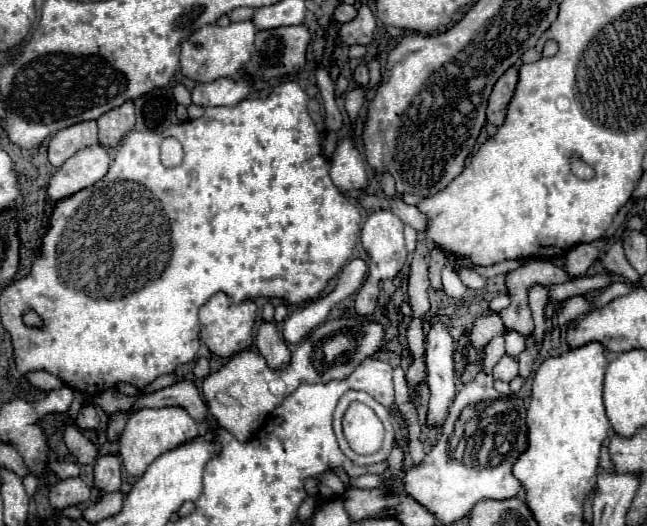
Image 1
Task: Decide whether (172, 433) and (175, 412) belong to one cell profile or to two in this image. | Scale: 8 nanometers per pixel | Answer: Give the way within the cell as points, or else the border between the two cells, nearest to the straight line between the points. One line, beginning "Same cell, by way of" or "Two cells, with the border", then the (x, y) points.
Same cell, by way of (174, 424)

